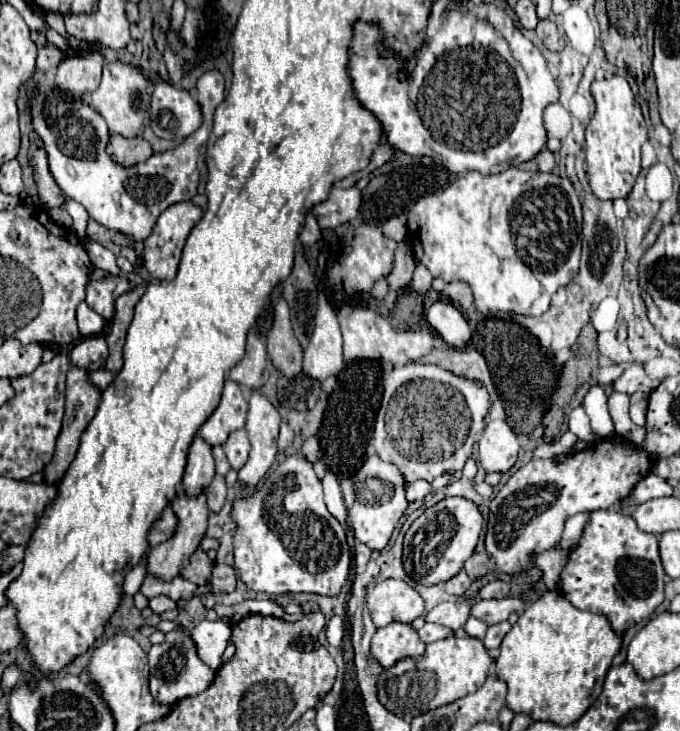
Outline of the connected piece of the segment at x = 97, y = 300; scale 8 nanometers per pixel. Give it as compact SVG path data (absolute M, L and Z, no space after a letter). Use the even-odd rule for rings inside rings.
M105 274L99 280L89 280L85 286L87 298L85 302L89 304L89 308L93 308L97 314L101 314L105 320L113 318L115 312L115 304L113 300L119 294L129 292L131 282L125 276L113 276L113 274Z

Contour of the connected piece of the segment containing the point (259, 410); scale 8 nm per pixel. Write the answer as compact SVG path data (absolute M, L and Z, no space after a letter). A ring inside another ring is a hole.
M251 392L245 426L251 440L251 454L247 464L239 470L239 484L243 490L257 486L257 482L273 466L277 454L279 422L281 418L277 408L273 408L273 404L261 392Z

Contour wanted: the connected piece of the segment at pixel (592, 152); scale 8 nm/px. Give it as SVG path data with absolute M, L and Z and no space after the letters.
M617 74L611 78L593 80L591 94L597 106L585 130L587 176L589 176L591 190L601 200L627 198L641 170L641 146L647 140L647 126L641 114L641 106L635 100L629 82Z

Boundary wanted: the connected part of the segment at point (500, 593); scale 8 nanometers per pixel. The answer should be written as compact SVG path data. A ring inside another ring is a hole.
M493 580L479 590L479 598L505 598L509 596L509 584L503 580Z

